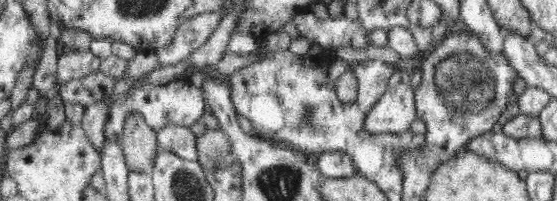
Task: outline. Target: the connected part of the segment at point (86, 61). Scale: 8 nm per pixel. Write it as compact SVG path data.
M63 51L58 62L59 83L72 79L83 78L97 72L101 66L101 58L89 51Z

